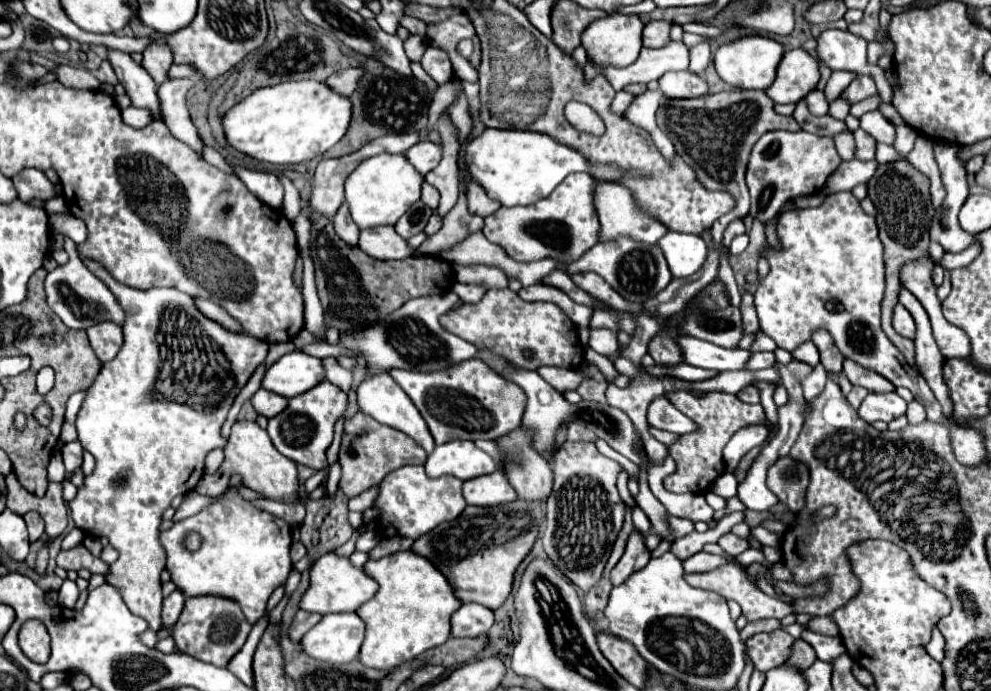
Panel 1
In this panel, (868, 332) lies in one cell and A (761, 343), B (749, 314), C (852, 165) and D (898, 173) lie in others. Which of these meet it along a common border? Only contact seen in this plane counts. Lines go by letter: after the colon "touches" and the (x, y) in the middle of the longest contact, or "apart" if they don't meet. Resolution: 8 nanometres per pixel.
A: touches (769, 336)
B: touches (756, 311)
C: touches (838, 191)
D: touches (882, 299)

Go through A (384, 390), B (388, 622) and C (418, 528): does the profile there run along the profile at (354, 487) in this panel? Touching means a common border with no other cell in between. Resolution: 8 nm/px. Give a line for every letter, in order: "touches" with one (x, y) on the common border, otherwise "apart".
A: touches (395, 428)
B: apart
C: touches (399, 467)

